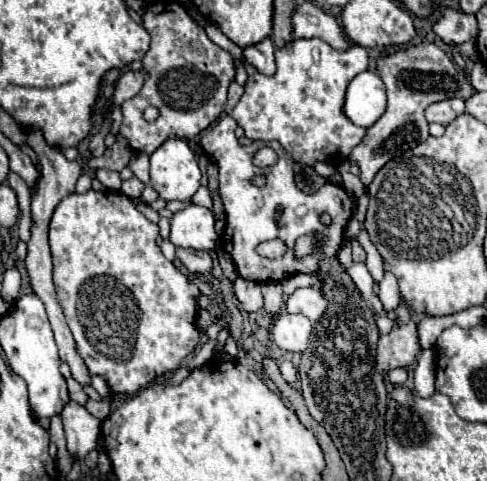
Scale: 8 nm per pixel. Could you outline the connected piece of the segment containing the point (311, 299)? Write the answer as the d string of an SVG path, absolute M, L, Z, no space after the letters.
M308 286L308 288L298 288L288 300L286 300L286 310L290 314L304 314L308 316L314 324L324 316L328 300L322 296L318 286Z

